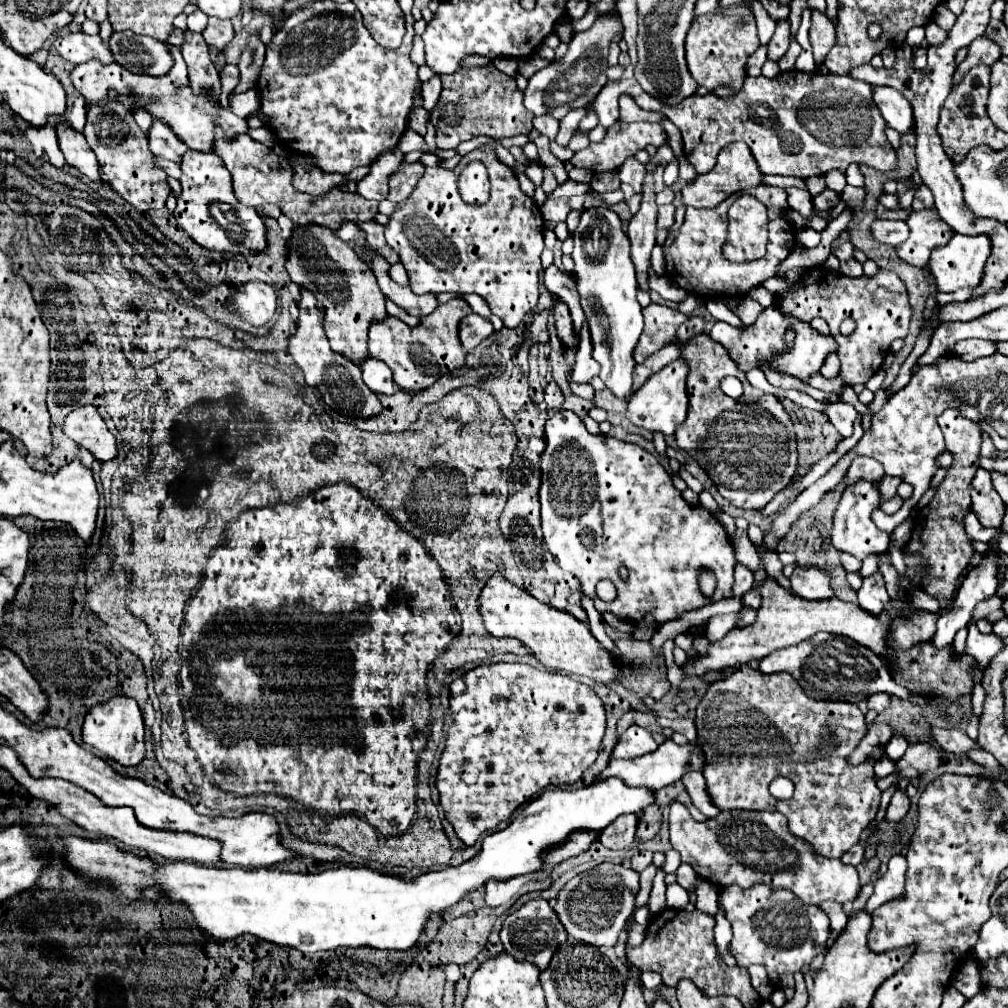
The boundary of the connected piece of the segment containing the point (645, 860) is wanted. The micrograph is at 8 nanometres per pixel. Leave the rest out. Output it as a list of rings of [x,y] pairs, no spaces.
[[[639,850],[639,852],[635,852],[635,854],[631,856],[631,868],[633,868],[635,872],[643,872],[643,870],[651,864],[651,858],[653,858],[653,852],[649,852],[649,850]]]

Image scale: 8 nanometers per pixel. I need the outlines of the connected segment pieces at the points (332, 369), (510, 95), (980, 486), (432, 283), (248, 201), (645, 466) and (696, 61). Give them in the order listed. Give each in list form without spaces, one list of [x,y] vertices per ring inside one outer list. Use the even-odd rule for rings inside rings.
[[[301,290],[299,302],[299,322],[295,336],[289,338],[289,354],[293,356],[295,364],[303,370],[305,384],[317,388],[321,392],[323,402],[339,414],[349,418],[373,418],[383,412],[383,406],[375,392],[371,392],[365,382],[361,380],[361,368],[351,364],[345,356],[339,356],[329,348],[329,340],[323,332],[323,310],[321,304],[309,290]]]
[[[493,64],[469,70],[461,68],[461,72],[441,76],[441,82],[441,98],[429,114],[429,120],[435,126],[435,144],[439,148],[453,150],[459,142],[481,134],[503,140],[517,134],[529,134],[533,130],[533,114],[523,106],[523,92],[517,88],[515,78],[499,72]]]
[[[983,468],[977,470],[973,482],[971,482],[971,498],[973,498],[973,510],[979,514],[979,522],[983,526],[1001,526],[1005,504],[999,498],[999,494],[993,490],[991,474]]]
[[[475,148],[465,154],[455,170],[443,168],[427,168],[425,176],[417,182],[413,196],[405,200],[405,204],[397,204],[395,212],[389,216],[385,224],[385,240],[395,252],[401,256],[401,262],[409,276],[409,286],[417,294],[429,292],[455,292],[455,294],[479,294],[491,308],[495,316],[499,316],[507,328],[517,328],[523,322],[523,316],[535,308],[539,298],[539,270],[541,270],[541,252],[543,244],[543,218],[535,202],[521,192],[517,174],[499,162],[491,152]],[[471,160],[483,160],[489,178],[491,178],[491,198],[483,206],[465,204],[457,194],[457,176],[463,166]]]
[[[217,126],[217,142],[213,152],[225,162],[225,168],[233,176],[233,190],[235,196],[241,204],[245,206],[263,206],[263,202],[277,204],[285,216],[289,216],[295,224],[299,226],[325,226],[329,230],[339,230],[342,223],[350,221],[353,223],[373,220],[377,216],[377,202],[365,200],[357,193],[343,191],[340,188],[333,188],[323,196],[313,196],[313,194],[303,194],[293,188],[293,166],[291,166],[291,176],[287,172],[287,160],[277,156],[269,146],[253,140],[251,136],[237,136],[235,140],[227,142],[221,138],[223,130]]]
[[[557,412],[553,418],[547,420],[547,426],[545,426],[545,434],[547,434],[547,448],[541,456],[541,470],[543,470],[543,478],[541,478],[541,494],[539,494],[539,500],[541,500],[541,522],[543,522],[543,536],[545,536],[545,544],[549,548],[549,552],[557,558],[559,566],[571,574],[575,574],[579,580],[581,580],[581,586],[583,586],[583,594],[587,594],[593,602],[595,602],[595,608],[597,612],[605,614],[605,612],[613,612],[615,616],[619,618],[625,618],[629,620],[631,624],[635,626],[645,626],[645,628],[653,628],[657,630],[659,626],[663,626],[665,622],[671,622],[671,620],[679,620],[685,612],[689,610],[697,610],[697,608],[703,608],[707,604],[713,604],[717,600],[723,600],[723,598],[733,598],[733,568],[735,568],[735,556],[733,556],[733,546],[727,538],[727,532],[725,528],[721,526],[721,522],[711,516],[707,510],[703,508],[695,508],[695,506],[689,506],[683,498],[681,498],[681,492],[673,486],[671,482],[671,476],[669,472],[657,462],[657,458],[653,454],[649,454],[647,450],[635,446],[635,444],[627,444],[627,442],[621,442],[621,440],[615,440],[615,438],[605,438],[605,436],[591,436],[583,422],[571,414],[571,412]],[[625,566],[629,570],[629,578],[627,580],[621,580],[619,578],[619,568]],[[701,568],[709,568],[711,572],[715,572],[717,576],[717,590],[713,594],[713,598],[705,598],[699,590],[699,584],[697,584],[697,576],[701,572]],[[599,580],[611,580],[615,586],[617,586],[617,598],[613,602],[603,602],[597,594],[595,594],[595,584]]]
[[[725,8],[725,12],[705,14],[693,20],[693,26],[685,40],[687,66],[695,82],[699,86],[705,86],[709,92],[715,92],[717,88],[721,88],[721,84],[725,84],[727,88],[733,88],[733,94],[737,94],[737,90],[741,90],[743,86],[747,58],[759,48],[753,12],[747,12],[747,14],[749,14],[749,20],[745,20],[741,10]],[[739,16],[745,22],[739,22]]]

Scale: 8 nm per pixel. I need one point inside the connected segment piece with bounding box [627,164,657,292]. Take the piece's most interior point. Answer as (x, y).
(641, 230)

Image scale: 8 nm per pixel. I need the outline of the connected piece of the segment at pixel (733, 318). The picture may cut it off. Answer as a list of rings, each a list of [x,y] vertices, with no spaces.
[[[710,299],[705,304],[708,312],[716,319],[724,321],[735,327],[742,328],[744,324],[737,317],[722,300]]]

